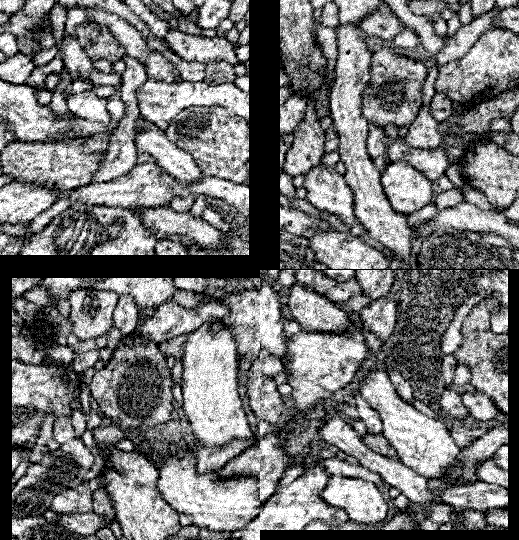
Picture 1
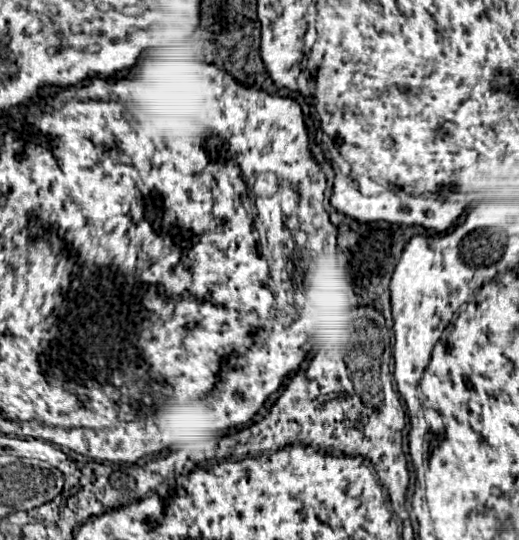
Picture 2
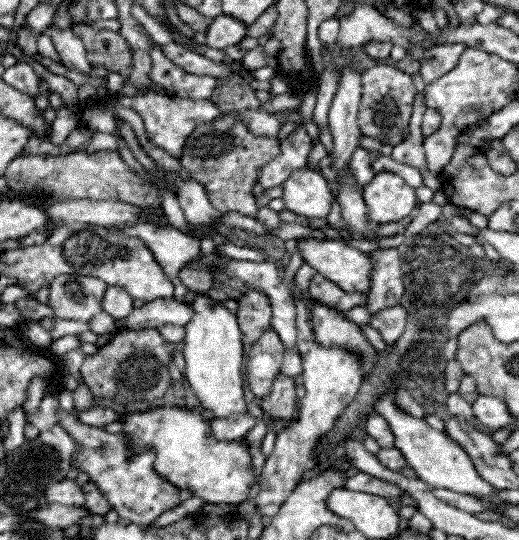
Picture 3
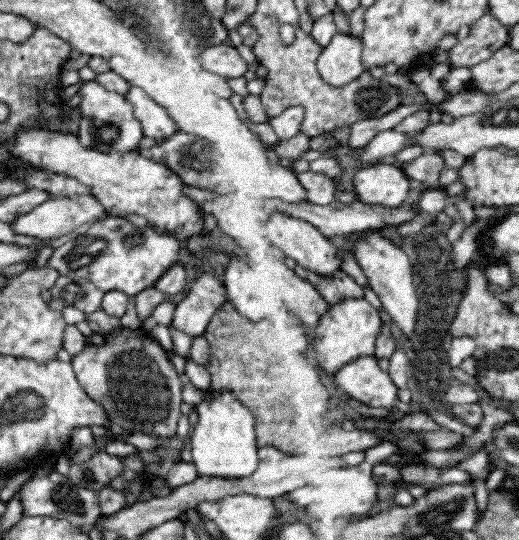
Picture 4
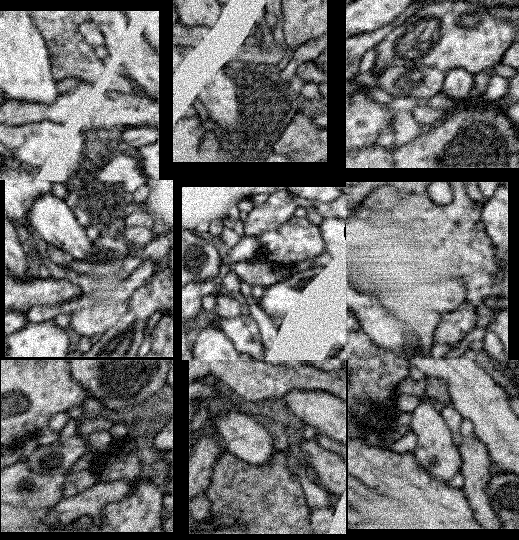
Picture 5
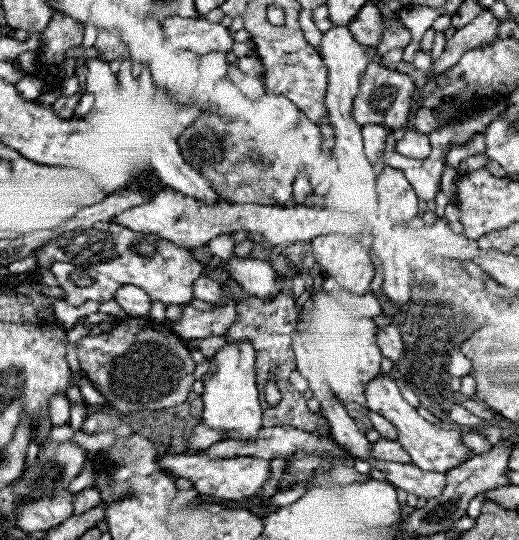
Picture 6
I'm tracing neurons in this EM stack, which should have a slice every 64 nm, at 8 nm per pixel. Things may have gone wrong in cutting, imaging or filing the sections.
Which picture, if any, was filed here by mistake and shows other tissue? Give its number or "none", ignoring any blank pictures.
2

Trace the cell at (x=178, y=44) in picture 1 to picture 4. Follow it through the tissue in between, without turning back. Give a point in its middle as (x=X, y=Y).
(x=223, y=61)

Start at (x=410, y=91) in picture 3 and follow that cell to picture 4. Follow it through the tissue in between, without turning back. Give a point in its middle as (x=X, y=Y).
(x=292, y=81)

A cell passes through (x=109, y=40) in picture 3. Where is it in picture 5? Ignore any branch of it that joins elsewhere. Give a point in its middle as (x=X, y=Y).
(x=437, y=389)

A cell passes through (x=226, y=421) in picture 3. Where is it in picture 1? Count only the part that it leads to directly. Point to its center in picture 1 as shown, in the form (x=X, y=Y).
(x=207, y=460)

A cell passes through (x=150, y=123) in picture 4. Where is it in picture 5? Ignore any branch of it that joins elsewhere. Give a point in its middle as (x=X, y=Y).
(x=476, y=464)

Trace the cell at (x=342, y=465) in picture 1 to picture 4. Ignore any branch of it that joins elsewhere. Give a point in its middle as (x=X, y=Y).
(x=305, y=496)

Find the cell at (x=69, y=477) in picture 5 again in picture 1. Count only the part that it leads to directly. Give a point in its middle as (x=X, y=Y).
(x=104, y=506)

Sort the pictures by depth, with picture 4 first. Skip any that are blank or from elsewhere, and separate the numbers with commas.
4, 5, 6, 1, 3

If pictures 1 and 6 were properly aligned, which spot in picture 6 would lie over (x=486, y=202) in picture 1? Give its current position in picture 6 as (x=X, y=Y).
(x=463, y=228)

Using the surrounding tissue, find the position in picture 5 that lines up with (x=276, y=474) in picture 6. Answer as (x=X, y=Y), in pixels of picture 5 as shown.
(x=83, y=139)

